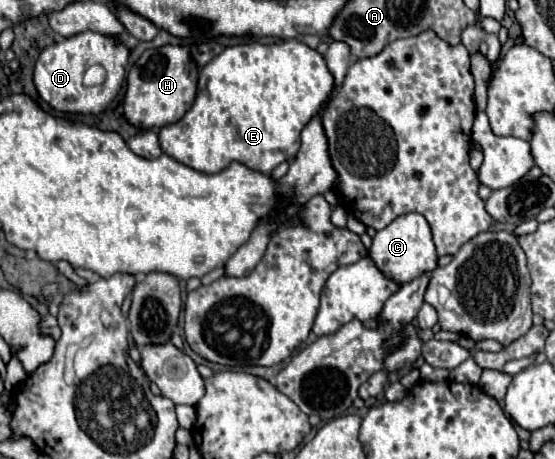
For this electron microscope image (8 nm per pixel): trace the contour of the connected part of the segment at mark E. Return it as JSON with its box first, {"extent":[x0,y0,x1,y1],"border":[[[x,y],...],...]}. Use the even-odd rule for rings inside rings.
{"extent":[159,40,331,174],"border":[[[283,40],[271,46],[247,44],[224,48],[217,58],[199,70],[197,98],[191,110],[179,122],[159,130],[159,144],[167,156],[203,174],[221,172],[231,162],[243,162],[253,170],[269,174],[281,162],[295,158],[301,130],[319,112],[323,102],[329,100],[331,92],[331,72],[327,72],[323,56],[299,40]]]}

